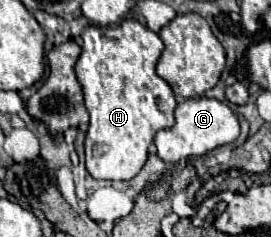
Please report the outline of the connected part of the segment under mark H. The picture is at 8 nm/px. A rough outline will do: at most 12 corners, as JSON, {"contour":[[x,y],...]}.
{"contour":[[134,18],[88,26],[74,70],[86,170],[130,180],[174,92],[164,44]]}

